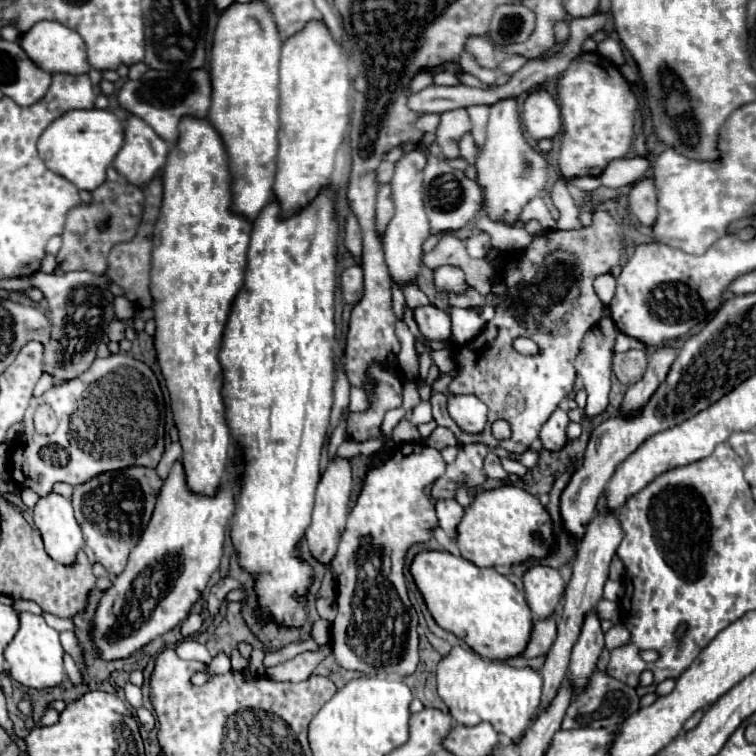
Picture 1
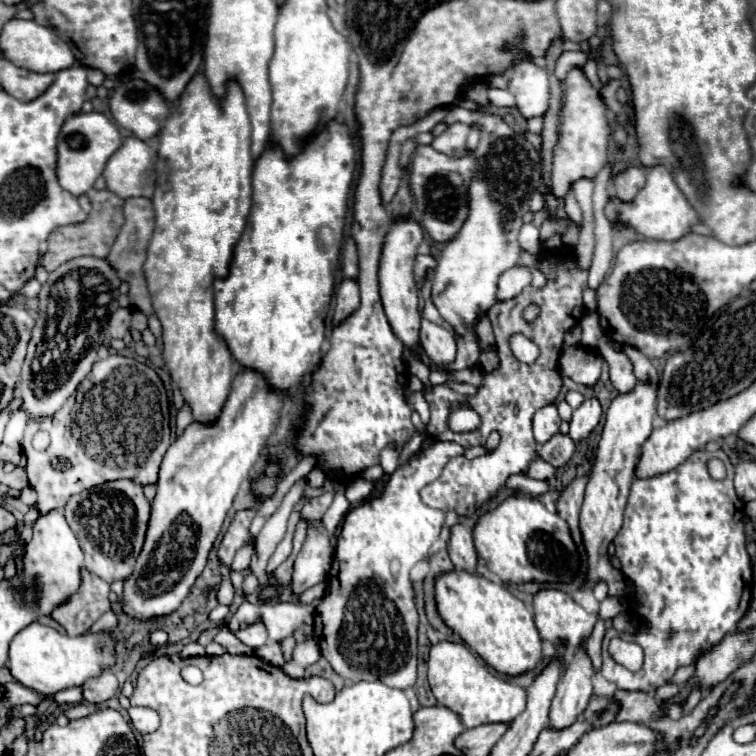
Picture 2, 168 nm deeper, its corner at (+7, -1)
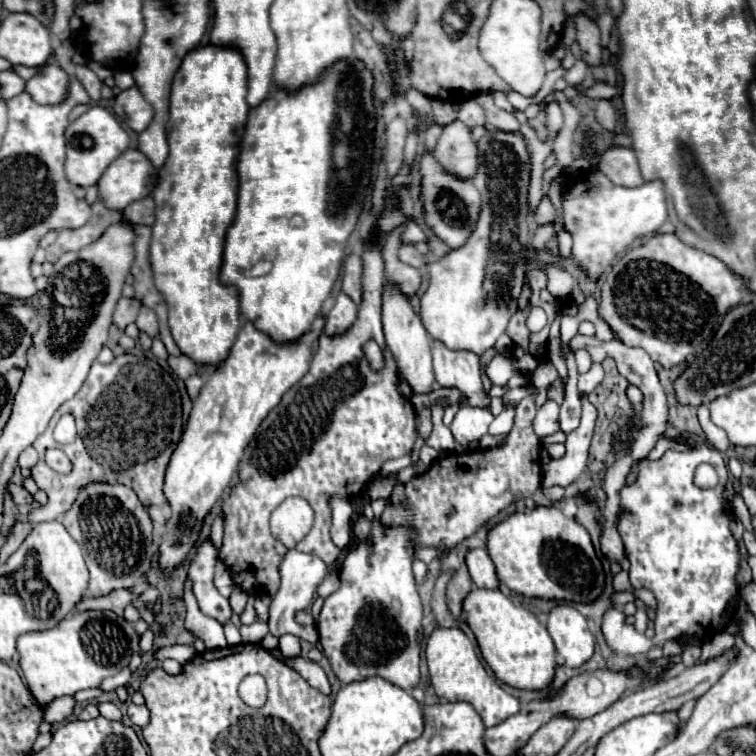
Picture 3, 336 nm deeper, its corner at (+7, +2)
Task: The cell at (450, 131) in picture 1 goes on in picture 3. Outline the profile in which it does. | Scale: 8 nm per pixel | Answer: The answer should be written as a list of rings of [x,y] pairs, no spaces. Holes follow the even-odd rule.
[[[454,121],[444,127],[434,157],[440,165],[458,177],[470,179],[478,169],[478,149],[470,135],[470,129],[462,121]]]

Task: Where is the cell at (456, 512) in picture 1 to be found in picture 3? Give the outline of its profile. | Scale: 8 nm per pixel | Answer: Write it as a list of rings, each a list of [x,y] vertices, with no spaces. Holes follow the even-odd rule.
[[[482,547],[468,549],[466,567],[468,567],[470,577],[472,577],[476,587],[486,587],[486,589],[496,589],[498,587],[494,563],[490,561],[486,549],[482,549]]]

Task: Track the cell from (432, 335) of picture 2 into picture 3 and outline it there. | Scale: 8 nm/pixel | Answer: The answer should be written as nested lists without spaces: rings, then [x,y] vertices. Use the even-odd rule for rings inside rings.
[[[432,341],[436,381],[444,387],[456,387],[462,393],[462,405],[488,407],[490,397],[484,393],[480,379],[478,355],[468,351],[452,351],[440,341]]]

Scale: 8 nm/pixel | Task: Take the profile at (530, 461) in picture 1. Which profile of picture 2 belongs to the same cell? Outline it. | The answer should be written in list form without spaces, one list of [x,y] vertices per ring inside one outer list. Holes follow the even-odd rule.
[[[556,434],[552,440],[548,440],[546,444],[540,446],[540,458],[546,460],[548,464],[560,468],[564,466],[570,456],[574,454],[574,442],[570,436],[564,436],[564,434]]]

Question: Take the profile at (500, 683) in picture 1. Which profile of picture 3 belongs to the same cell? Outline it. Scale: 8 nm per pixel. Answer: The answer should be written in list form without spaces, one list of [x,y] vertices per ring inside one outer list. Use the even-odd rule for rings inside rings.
[[[436,627],[434,633],[428,639],[426,645],[426,661],[430,669],[430,681],[440,699],[446,701],[466,701],[470,703],[476,713],[482,717],[486,727],[498,725],[510,715],[516,715],[520,711],[520,701],[506,693],[494,677],[490,677],[476,657],[476,651],[470,643],[470,639],[460,629],[442,629]]]

